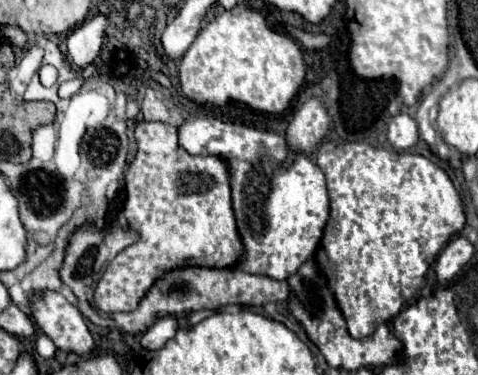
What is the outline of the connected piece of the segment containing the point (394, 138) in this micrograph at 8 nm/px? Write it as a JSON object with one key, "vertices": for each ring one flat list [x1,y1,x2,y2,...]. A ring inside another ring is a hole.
{"vertices":[[399,113,389,121,387,139,393,149,409,149,419,141,419,125,409,113]]}

